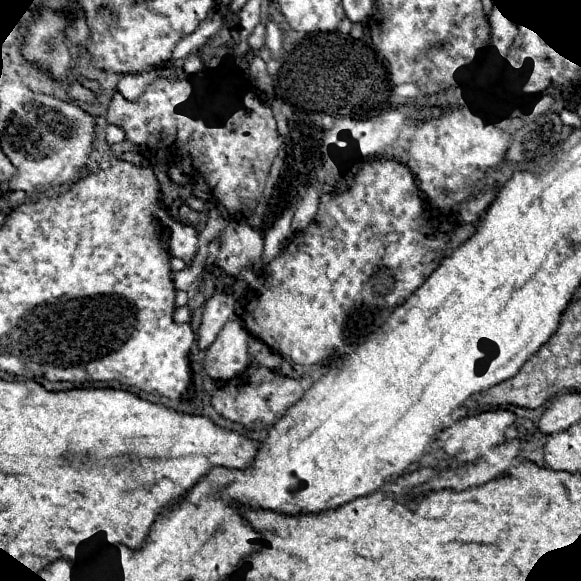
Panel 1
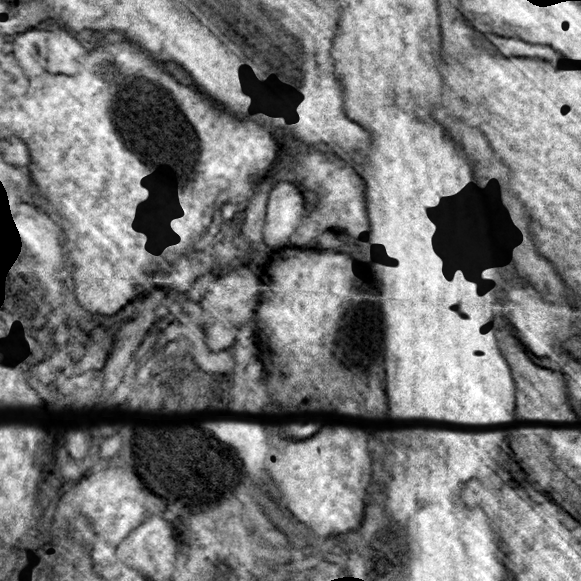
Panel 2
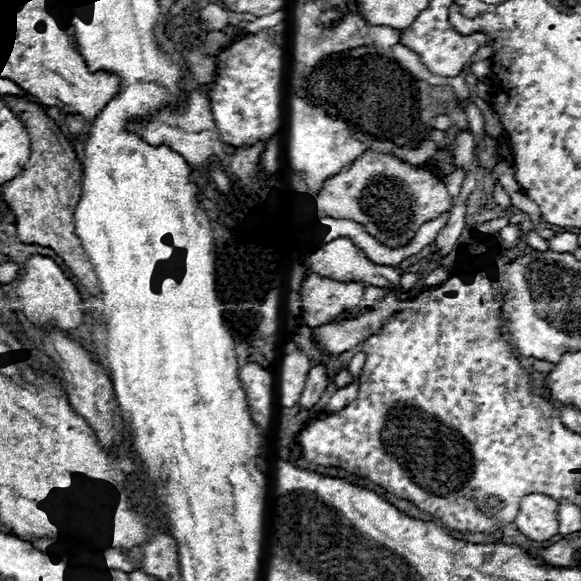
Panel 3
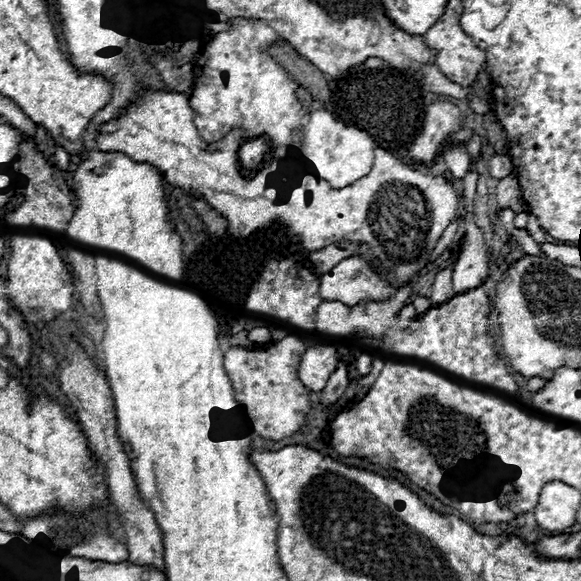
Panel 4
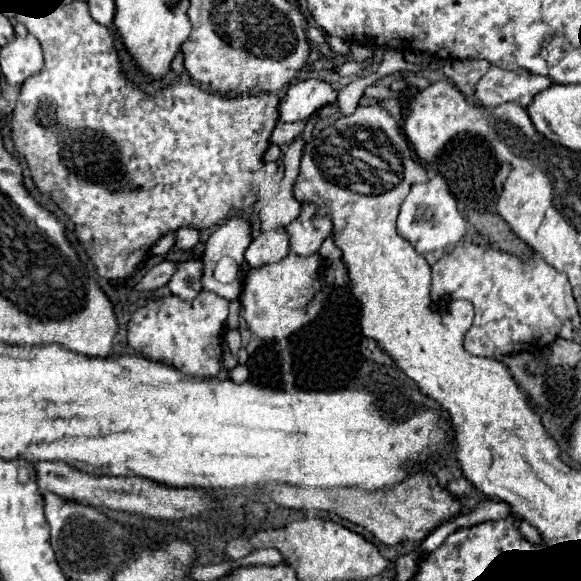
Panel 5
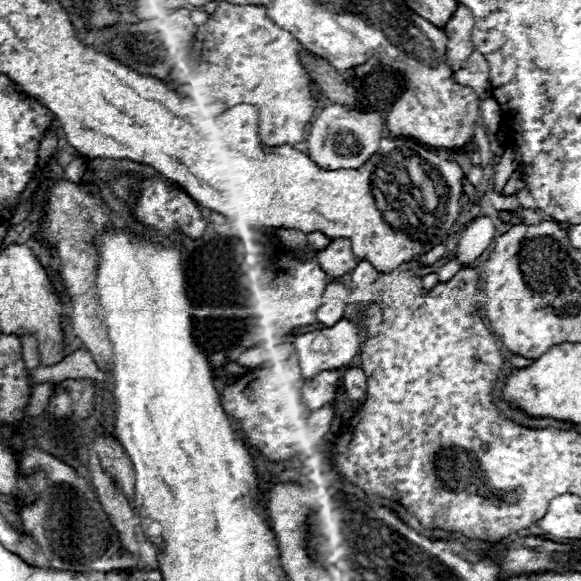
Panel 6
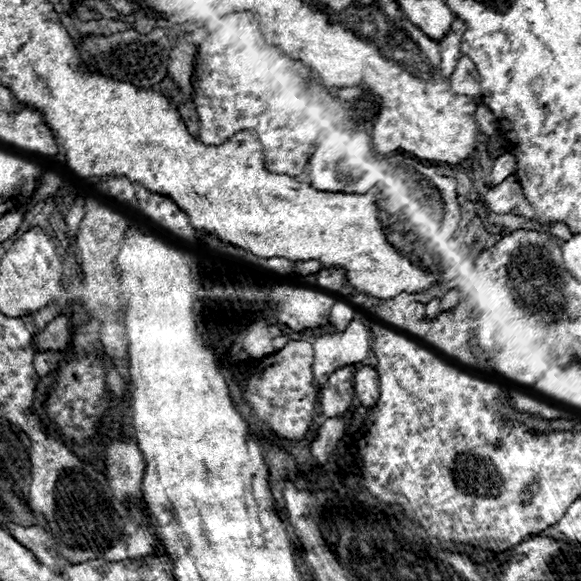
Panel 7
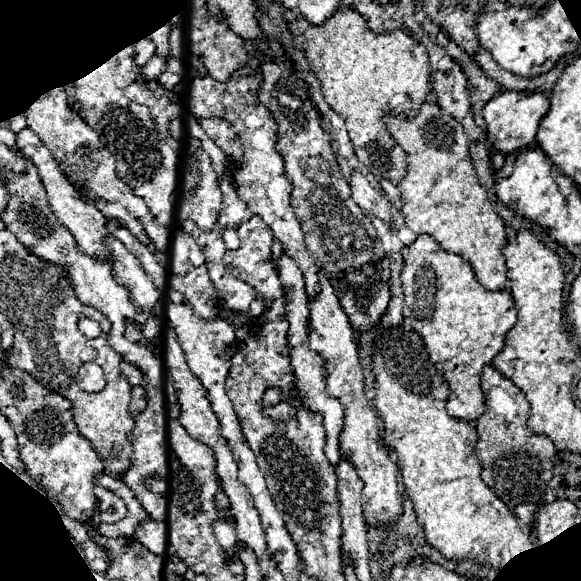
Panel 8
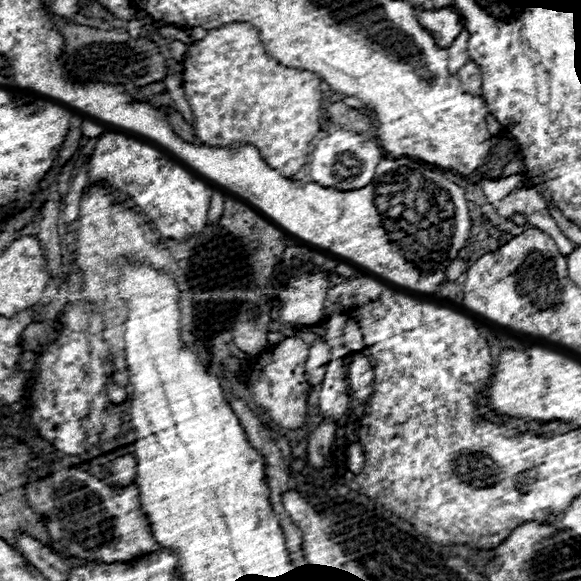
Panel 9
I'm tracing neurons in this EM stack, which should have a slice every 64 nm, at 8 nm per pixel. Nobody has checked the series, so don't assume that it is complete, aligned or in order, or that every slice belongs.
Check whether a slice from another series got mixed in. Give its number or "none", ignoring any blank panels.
8

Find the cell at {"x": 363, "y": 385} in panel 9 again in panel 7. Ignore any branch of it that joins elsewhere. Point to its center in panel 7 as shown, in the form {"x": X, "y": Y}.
{"x": 366, "y": 381}

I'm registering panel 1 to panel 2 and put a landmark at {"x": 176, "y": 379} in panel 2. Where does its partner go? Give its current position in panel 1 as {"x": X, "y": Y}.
{"x": 246, "y": 164}

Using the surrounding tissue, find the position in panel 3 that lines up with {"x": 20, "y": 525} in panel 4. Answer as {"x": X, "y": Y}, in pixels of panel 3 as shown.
{"x": 28, "y": 533}

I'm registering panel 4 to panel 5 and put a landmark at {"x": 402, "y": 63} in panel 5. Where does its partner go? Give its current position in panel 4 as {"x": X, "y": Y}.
{"x": 496, "y": 156}

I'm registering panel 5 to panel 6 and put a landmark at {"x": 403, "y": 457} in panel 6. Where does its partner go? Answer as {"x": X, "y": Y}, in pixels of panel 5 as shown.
{"x": 102, "y": 203}

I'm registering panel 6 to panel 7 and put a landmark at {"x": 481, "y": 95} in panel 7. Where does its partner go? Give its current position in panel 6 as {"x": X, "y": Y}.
{"x": 488, "y": 86}

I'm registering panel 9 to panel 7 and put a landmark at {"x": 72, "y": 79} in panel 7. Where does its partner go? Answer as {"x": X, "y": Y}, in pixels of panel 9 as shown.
{"x": 68, "y": 73}

